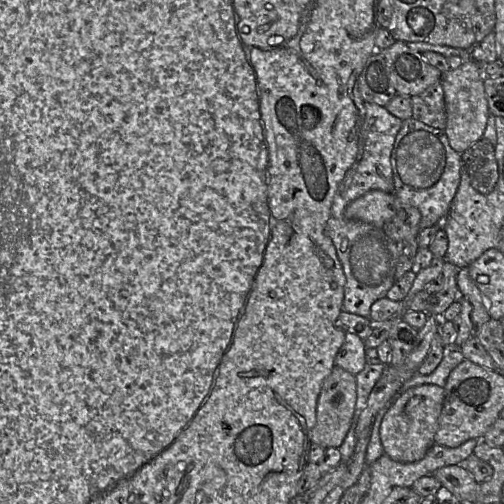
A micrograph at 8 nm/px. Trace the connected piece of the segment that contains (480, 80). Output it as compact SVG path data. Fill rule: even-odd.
M476 61L462 62L457 69L442 73L441 83L447 115L445 133L450 146L460 154L483 138L487 126L490 111L484 87L485 78Z

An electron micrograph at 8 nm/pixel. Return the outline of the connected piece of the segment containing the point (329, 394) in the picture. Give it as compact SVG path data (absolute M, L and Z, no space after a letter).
M334 366L322 384L317 402L316 425L309 434L311 444L326 448L339 448L352 423L356 404L356 377L348 371Z

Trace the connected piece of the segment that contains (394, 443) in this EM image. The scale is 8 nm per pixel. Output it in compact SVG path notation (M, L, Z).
M424 384L410 388L395 397L381 421L380 438L384 453L392 460L412 463L421 460L435 444L435 434L444 403L444 388Z

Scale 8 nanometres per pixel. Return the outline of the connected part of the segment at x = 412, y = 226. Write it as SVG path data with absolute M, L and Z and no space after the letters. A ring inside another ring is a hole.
M370 190L349 203L344 216L381 229L396 244L417 240L421 230L421 214L416 207L380 190Z

